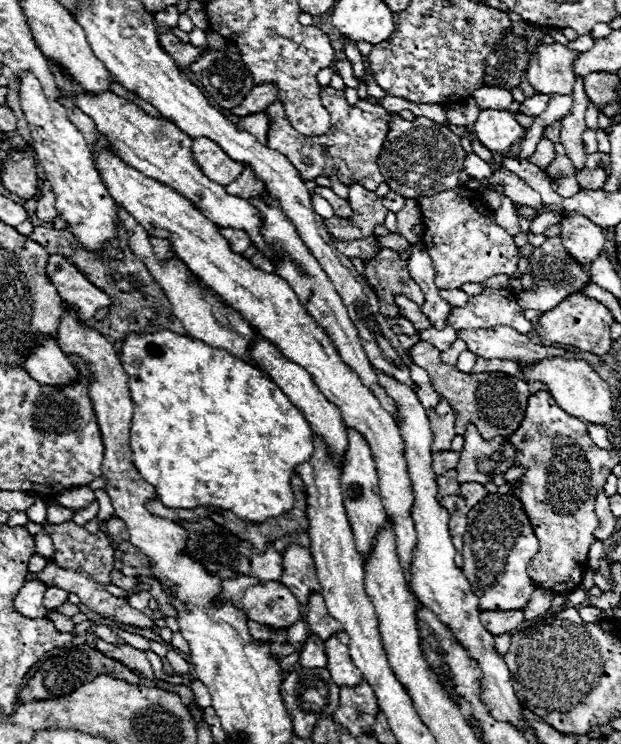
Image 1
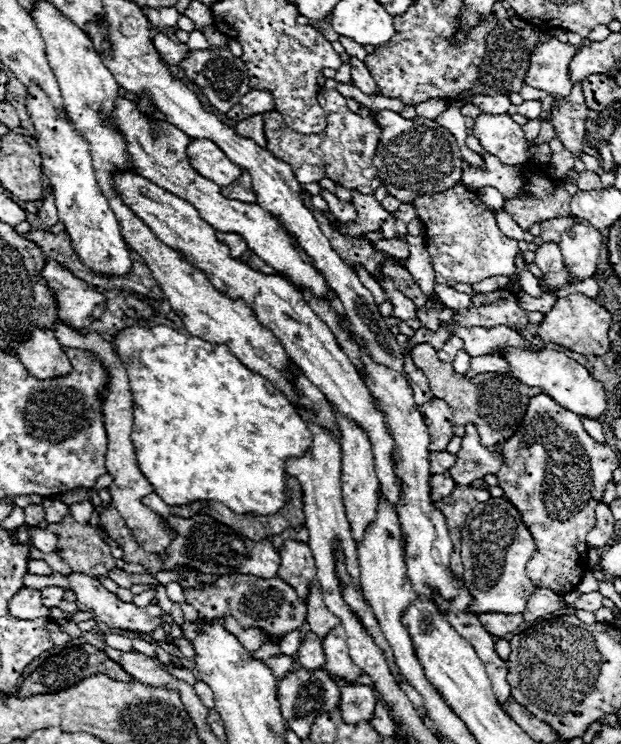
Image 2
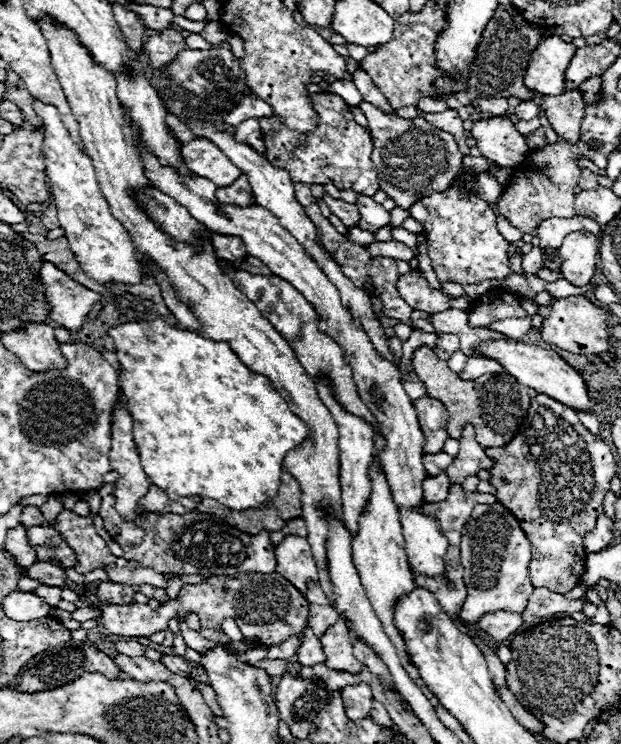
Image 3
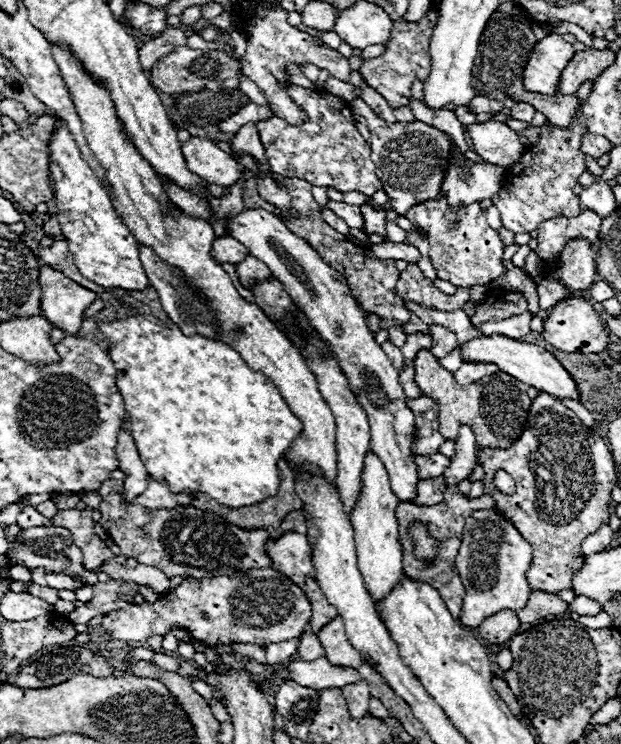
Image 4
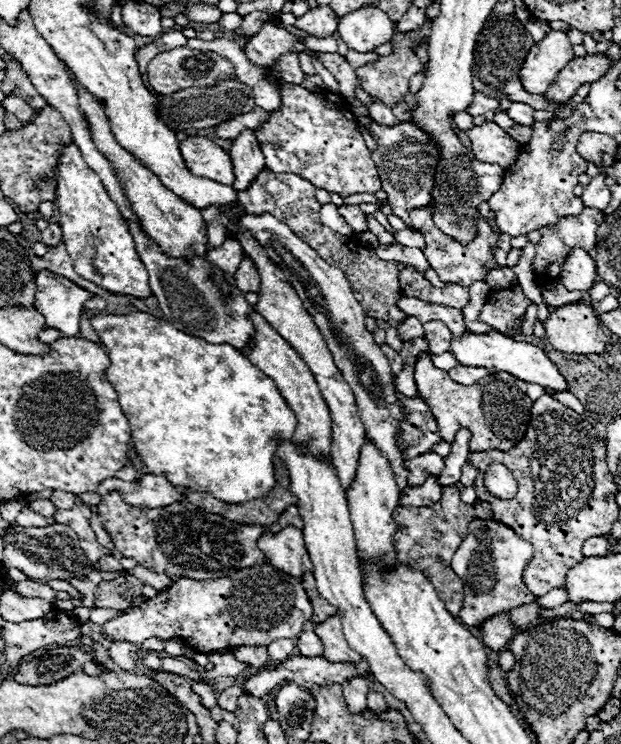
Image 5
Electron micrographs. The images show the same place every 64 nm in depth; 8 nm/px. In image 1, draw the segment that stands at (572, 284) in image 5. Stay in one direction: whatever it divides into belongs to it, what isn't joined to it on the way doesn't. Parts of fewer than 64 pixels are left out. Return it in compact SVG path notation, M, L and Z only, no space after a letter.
M564 212L562 240L564 246L568 248L568 254L574 256L584 266L590 266L590 262L604 248L602 228L592 224L592 220L580 216L578 212Z

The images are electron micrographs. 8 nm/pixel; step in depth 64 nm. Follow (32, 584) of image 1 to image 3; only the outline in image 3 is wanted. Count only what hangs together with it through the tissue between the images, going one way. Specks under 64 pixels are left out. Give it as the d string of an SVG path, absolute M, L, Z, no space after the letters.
M12 592L4 598L4 612L18 622L26 622L26 620L36 620L36 618L44 618L50 614L52 606L48 606L42 598L38 598L34 592Z

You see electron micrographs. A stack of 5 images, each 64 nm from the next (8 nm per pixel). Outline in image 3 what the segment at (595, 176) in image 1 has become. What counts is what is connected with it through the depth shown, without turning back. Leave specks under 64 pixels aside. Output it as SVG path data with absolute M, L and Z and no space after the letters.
M584 168L580 176L578 186L580 186L582 190L594 190L594 188L598 188L598 176L596 176L592 170Z

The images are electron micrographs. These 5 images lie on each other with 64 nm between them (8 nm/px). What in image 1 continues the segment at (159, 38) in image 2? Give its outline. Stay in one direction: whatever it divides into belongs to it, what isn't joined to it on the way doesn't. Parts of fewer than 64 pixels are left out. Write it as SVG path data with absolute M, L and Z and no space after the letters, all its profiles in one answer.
M172 32L160 34L160 44L162 44L162 48L176 60L176 64L178 64L180 68L186 68L188 64L196 62L200 54L204 54L204 48L192 46L190 42L182 42L182 40L176 38Z

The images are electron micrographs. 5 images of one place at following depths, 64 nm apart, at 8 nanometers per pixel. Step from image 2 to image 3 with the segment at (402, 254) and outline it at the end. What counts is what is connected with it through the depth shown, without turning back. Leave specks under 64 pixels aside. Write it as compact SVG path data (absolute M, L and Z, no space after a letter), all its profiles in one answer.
M390 240L390 242L372 242L368 246L368 250L372 252L372 256L388 256L388 258L406 260L406 262L414 256L412 248L408 248L406 244L400 244L396 240Z

